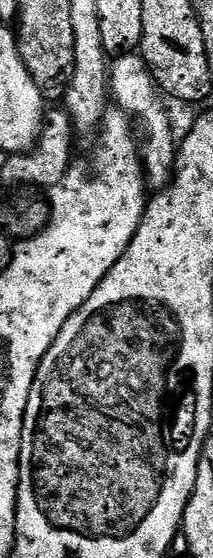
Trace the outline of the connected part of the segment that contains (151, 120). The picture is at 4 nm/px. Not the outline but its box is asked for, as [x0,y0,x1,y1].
[109,54,177,190]

